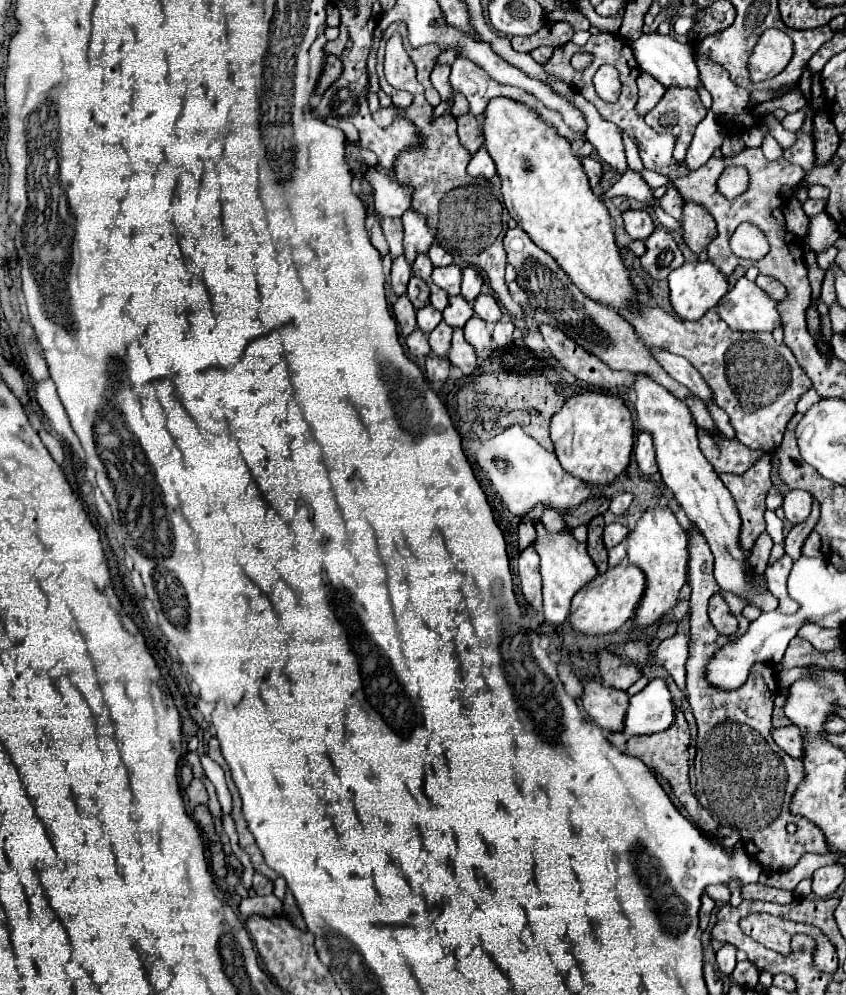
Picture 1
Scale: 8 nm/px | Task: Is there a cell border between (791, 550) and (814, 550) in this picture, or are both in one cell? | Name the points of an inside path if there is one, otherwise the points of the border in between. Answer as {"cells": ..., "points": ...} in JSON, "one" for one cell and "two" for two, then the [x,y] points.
{"cells":"two","points":[[801,555],[801,549],[804,545],[804,542],[806,541],[806,538],[808,538],[808,536],[814,531]]}

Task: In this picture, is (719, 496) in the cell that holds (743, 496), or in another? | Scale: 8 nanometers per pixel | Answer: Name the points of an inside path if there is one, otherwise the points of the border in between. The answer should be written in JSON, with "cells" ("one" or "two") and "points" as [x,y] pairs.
{"cells":"two","points":[[719,473],[724,486],[728,488],[736,503],[736,508],[741,518],[738,542],[746,559],[745,573],[749,576]]}

